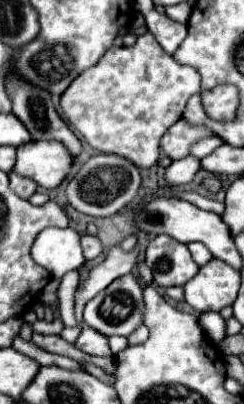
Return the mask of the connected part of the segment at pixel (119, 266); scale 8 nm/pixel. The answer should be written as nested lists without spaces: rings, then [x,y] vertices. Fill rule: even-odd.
[[[115,245],[109,249],[103,263],[95,265],[91,269],[89,279],[77,287],[75,293],[75,317],[81,323],[83,321],[83,307],[85,303],[95,297],[99,291],[103,291],[111,281],[117,277],[123,277],[125,273],[131,273],[131,269],[137,265],[139,259],[139,245],[135,245],[131,251],[123,251],[121,245]]]

